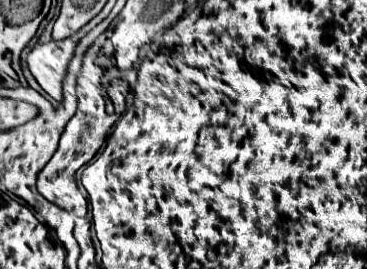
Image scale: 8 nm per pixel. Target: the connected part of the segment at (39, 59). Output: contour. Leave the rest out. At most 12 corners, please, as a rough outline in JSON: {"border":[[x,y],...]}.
{"border":[[85,33],[35,45],[27,57],[41,89],[61,101],[61,81]]}

